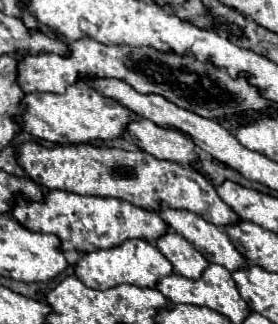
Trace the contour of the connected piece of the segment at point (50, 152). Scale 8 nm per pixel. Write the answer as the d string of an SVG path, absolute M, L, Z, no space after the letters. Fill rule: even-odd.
M24 142L16 148L16 160L30 176L30 180L46 190L56 188L74 194L112 196L146 210L158 210L160 202L166 202L170 208L196 212L216 226L238 222L238 214L220 200L214 186L202 174L178 162L158 160L144 150L128 152L94 144L56 144L46 148L38 142Z

